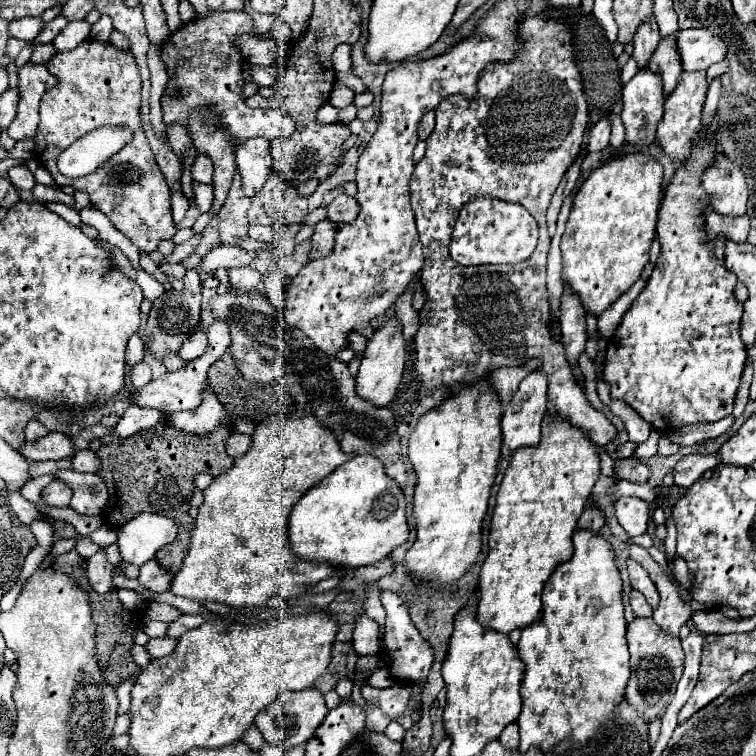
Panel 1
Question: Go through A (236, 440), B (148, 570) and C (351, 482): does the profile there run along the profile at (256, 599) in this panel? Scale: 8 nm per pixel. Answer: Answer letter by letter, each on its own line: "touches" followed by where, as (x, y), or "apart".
A: touches (246, 451)
B: touches (172, 581)
C: touches (290, 515)

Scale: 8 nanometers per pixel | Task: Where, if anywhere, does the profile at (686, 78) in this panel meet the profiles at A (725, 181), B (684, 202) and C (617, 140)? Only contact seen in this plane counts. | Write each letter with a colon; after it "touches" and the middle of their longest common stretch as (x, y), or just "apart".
A: apart
B: touches (690, 149)
C: apart

